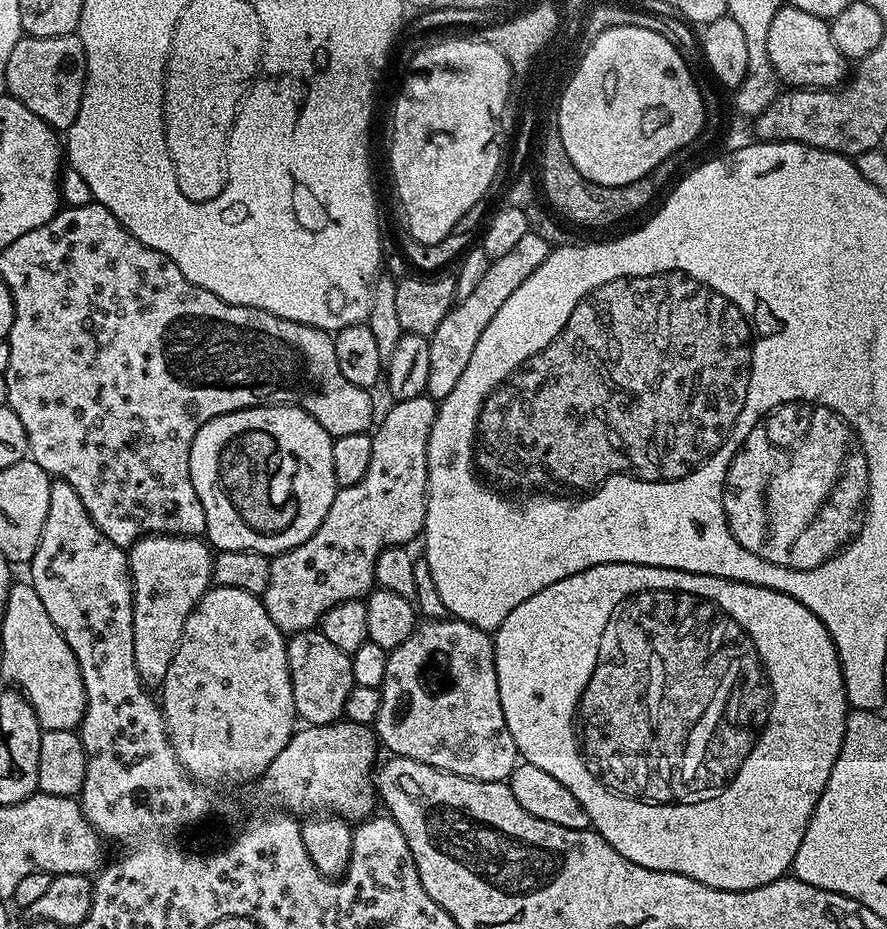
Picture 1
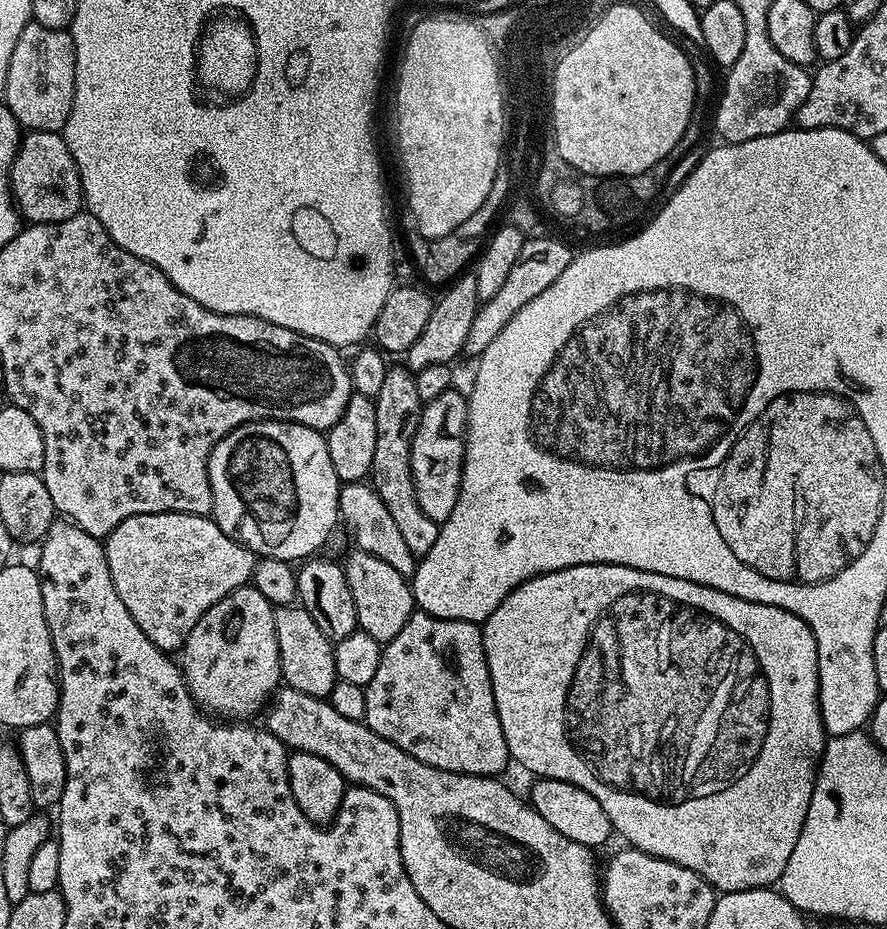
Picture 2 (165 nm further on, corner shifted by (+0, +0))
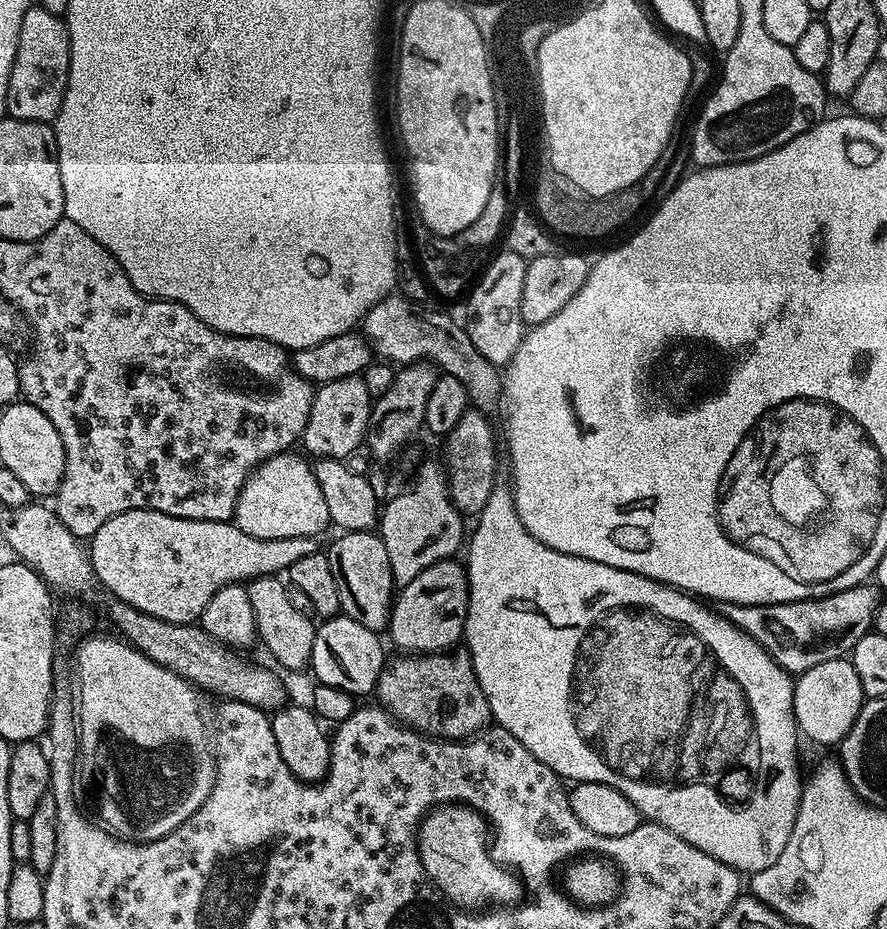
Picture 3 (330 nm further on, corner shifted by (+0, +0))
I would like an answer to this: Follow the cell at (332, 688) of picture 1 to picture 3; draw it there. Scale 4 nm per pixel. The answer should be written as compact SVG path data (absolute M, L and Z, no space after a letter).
M260 576L257 580L247 581L246 587L250 594L250 606L254 606L259 643L264 643L265 650L277 660L275 663L285 673L300 672L303 668L305 671L312 663L316 637L317 625L312 624L313 617L308 612L298 610L298 606L290 602L288 588L280 576Z

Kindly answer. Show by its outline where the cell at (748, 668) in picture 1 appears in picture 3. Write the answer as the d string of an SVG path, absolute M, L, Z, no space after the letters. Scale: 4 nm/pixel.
M498 482L492 487L490 498L476 522L476 529L473 532L471 529L466 544L468 613L464 619L462 640L472 659L478 686L482 686L491 719L514 734L514 738L518 738L518 742L522 742L522 746L526 746L526 750L538 758L538 762L550 766L557 776L568 782L598 782L614 786L614 790L622 793L640 811L645 821L661 824L670 834L682 838L682 842L702 850L702 854L718 858L718 862L735 868L741 874L761 872L766 870L766 866L774 866L774 862L778 862L778 854L782 854L782 850L786 850L786 842L790 842L802 791L800 760L796 757L798 729L794 710L794 680L787 669L759 641L729 620L727 615L720 613L719 616L712 609L715 607L701 602L697 597L681 592L671 584L659 584L643 574L562 554L533 539L516 519L511 489L507 483Z

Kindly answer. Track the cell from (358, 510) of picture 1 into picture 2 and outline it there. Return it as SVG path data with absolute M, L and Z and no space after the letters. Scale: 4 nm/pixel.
M455 387L447 388L438 398L427 401L421 410L420 421L409 450L409 466L418 506L423 514L438 524L445 524L460 497L464 439L468 433L468 397Z

